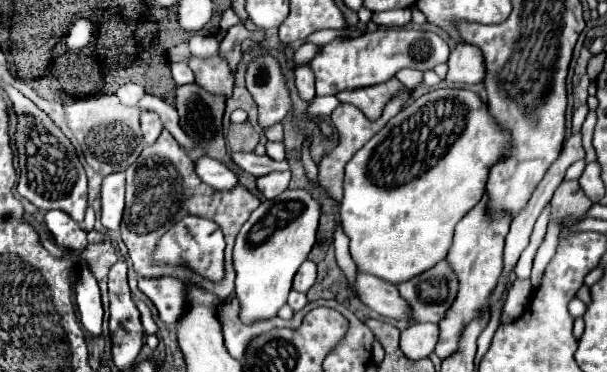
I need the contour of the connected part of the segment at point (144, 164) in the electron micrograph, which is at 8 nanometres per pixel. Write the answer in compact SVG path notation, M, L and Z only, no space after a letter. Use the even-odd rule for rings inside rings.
M163 129L155 145L149 145L143 149L141 157L129 165L127 173L127 205L121 221L121 237L123 243L129 249L129 257L133 261L135 273L143 277L153 275L165 275L165 273L193 273L193 283L209 289L211 293L217 293L221 299L227 299L235 291L235 269L231 261L231 251L235 237L243 223L249 219L249 215L261 205L261 201L249 193L243 185L235 185L235 189L219 191L209 185L205 185L195 173L193 173L193 161L191 157L177 145L173 135ZM185 215L201 215L213 219L217 225L221 225L225 233L225 277L219 283L211 283L209 279L197 275L195 271L187 269L185 265L163 265L153 261L153 249L157 247L157 241L161 235L165 235L177 221L181 221Z

